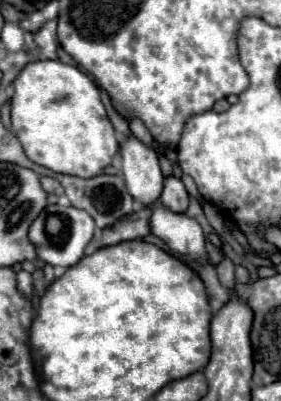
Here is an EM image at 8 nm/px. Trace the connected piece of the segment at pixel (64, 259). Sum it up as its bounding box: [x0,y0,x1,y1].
[29,204,95,268]

